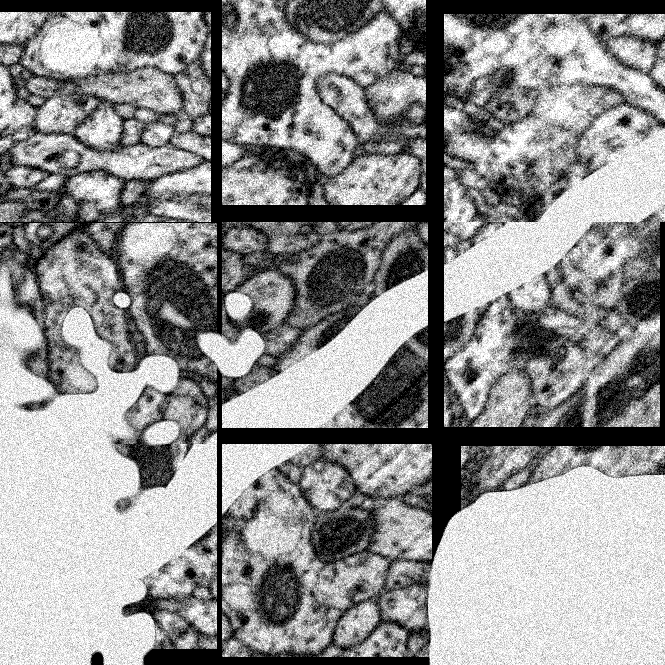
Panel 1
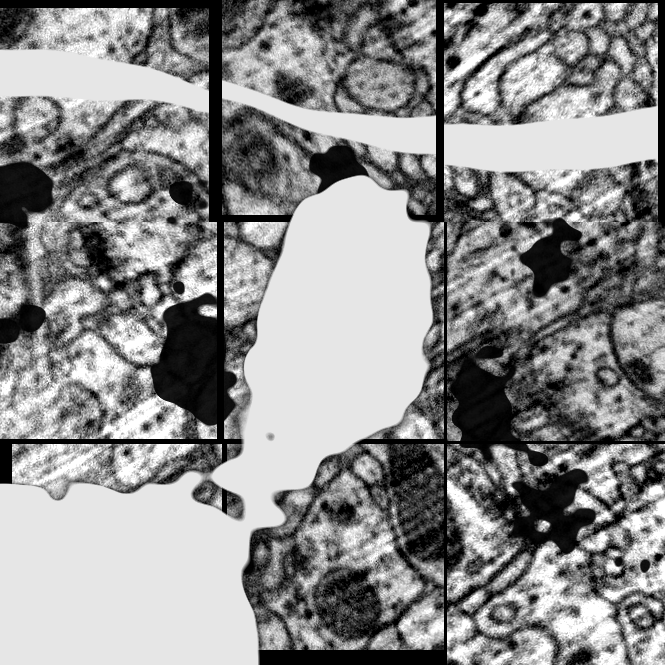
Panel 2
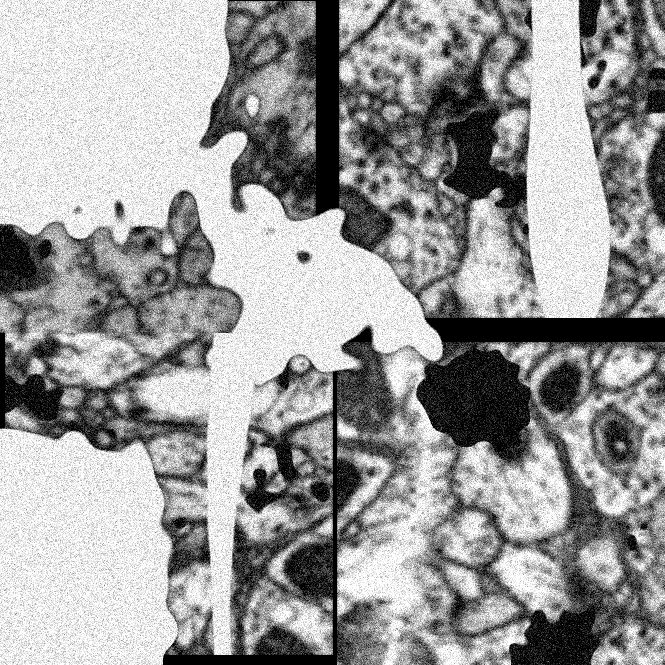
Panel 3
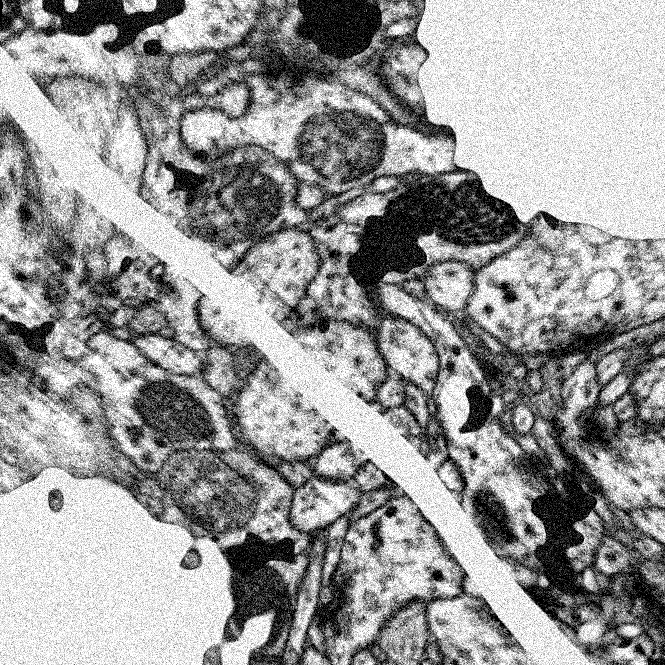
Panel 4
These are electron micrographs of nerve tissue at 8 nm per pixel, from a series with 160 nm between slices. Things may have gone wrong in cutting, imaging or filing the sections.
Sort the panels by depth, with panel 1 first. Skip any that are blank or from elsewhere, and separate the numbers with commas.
1, 3, 2, 4

